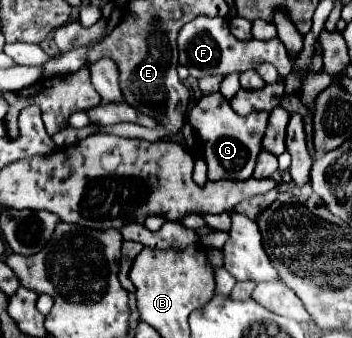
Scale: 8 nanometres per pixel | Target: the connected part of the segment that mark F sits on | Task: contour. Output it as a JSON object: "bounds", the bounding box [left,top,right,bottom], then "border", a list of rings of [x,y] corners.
{"bounds":[178,16,290,80],"border":[[[198,16],[192,22],[188,22],[180,34],[178,34],[178,48],[180,48],[180,64],[190,70],[190,76],[200,80],[204,76],[228,76],[232,72],[248,72],[256,70],[256,64],[270,62],[276,66],[282,78],[290,74],[290,56],[282,44],[280,38],[272,40],[238,40],[230,32],[230,24],[226,18],[214,16]]]}

